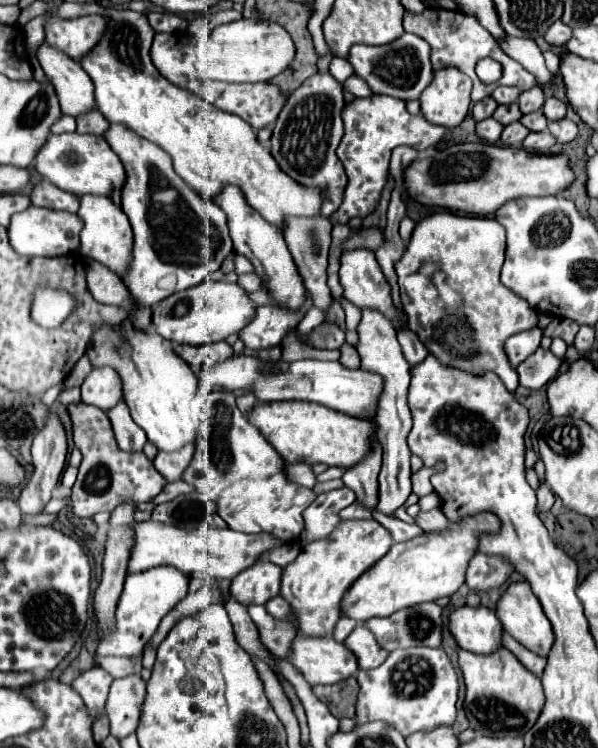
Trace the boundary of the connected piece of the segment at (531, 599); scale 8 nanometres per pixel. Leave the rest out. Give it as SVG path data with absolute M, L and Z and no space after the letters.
M519 580L519 582L511 582L507 586L507 590L503 592L503 596L499 598L497 602L497 618L501 620L503 628L517 640L521 642L525 648L541 654L541 656L547 656L551 646L553 646L553 628L539 604L539 598L535 598L531 586L525 582L525 580Z

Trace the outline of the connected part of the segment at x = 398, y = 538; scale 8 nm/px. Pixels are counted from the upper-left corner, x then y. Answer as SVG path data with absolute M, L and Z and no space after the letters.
M373 512L373 518L375 518L383 528L387 528L387 530L391 532L393 542L405 542L405 540L417 536L419 532L423 532L419 526L415 526L415 524L405 524L405 522L401 522L399 518L387 516L387 514L383 514L383 512Z

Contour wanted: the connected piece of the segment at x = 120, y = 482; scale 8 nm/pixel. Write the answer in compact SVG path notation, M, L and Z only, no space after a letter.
M79 402L69 404L67 412L73 424L73 444L83 454L79 476L71 494L73 514L91 518L97 512L111 512L111 508L115 508L123 496L131 496L135 502L151 502L163 490L165 480L159 476L159 472L155 472L153 462L147 460L145 454L131 456L119 450L115 436L111 434L111 422L101 408Z

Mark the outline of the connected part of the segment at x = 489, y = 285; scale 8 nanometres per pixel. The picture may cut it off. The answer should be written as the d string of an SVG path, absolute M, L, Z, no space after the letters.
M437 212L423 218L415 226L403 258L395 264L395 272L399 276L401 300L409 318L409 328L423 340L423 344L427 344L427 350L435 354L441 362L471 374L481 374L487 370L497 372L507 390L515 392L515 388L519 386L517 372L507 362L503 342L511 334L539 326L539 316L527 302L523 302L501 284L499 270L503 266L503 256L505 228L497 220Z

